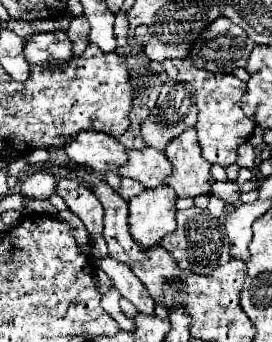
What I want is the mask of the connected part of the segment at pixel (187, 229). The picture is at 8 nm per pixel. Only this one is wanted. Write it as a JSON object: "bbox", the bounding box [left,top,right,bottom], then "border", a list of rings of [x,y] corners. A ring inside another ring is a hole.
{"bbox":[161,206,231,274],"border":[[[197,206],[187,210],[177,210],[177,230],[167,234],[161,240],[161,246],[175,256],[181,268],[187,268],[195,274],[211,274],[217,266],[223,266],[231,260],[227,252],[227,234],[225,234],[223,222]]]}

